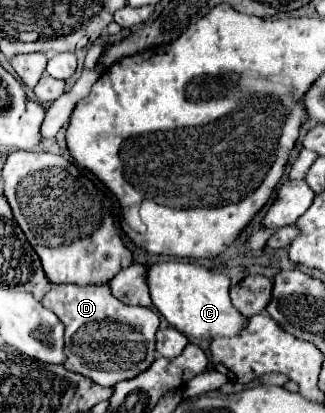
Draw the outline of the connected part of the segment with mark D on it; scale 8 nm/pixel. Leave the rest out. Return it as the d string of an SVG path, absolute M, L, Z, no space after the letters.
M72 283L52 285L52 289L44 295L42 305L46 309L54 311L66 327L64 329L64 353L66 353L64 367L68 371L80 373L102 387L114 387L120 381L128 381L128 379L134 379L136 375L144 373L156 359L154 333L160 325L158 315L150 307L126 305L126 303L118 301L110 291L110 283L92 285L92 287L76 287Z

